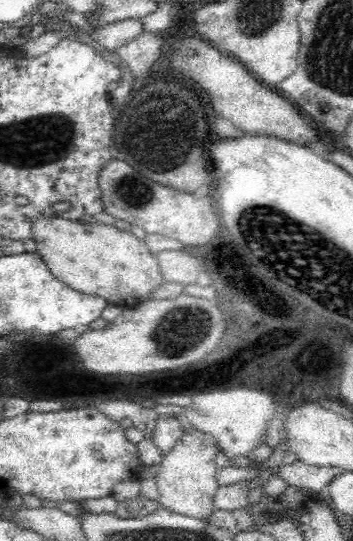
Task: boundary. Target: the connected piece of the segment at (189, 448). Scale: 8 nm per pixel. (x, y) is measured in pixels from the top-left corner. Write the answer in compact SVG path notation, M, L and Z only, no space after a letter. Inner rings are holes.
M199 430L183 433L174 450L162 458L160 469L155 477L158 490L158 501L161 507L174 513L198 519L208 520L214 513L214 497L221 486L216 479L216 464L214 464L216 441L211 435Z

